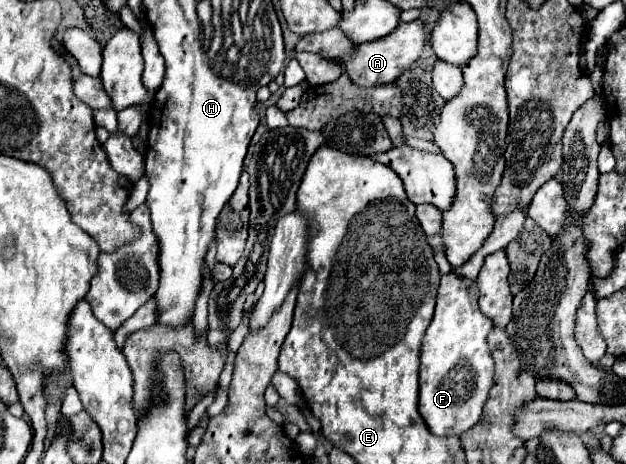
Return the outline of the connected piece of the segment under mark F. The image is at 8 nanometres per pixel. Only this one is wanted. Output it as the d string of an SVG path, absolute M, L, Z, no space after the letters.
M454 271L442 275L434 319L422 339L420 401L418 409L434 435L462 435L482 415L494 379L494 359L488 347L488 333L494 323L480 313L476 281L462 279Z

